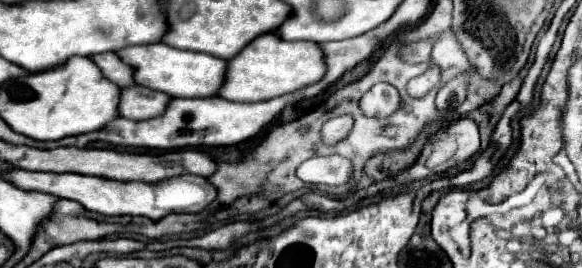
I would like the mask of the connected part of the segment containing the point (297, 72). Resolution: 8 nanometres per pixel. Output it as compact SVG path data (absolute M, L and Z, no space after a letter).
M263 34L227 64L227 80L219 96L235 102L263 102L317 84L325 70L325 52L317 42L287 42L275 34Z

